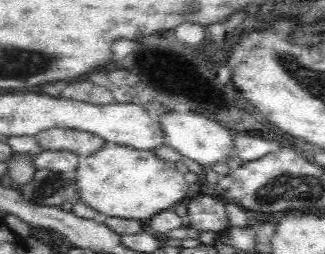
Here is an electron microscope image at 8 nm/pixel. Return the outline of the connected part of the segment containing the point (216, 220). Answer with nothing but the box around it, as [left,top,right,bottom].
[187,191,230,234]

